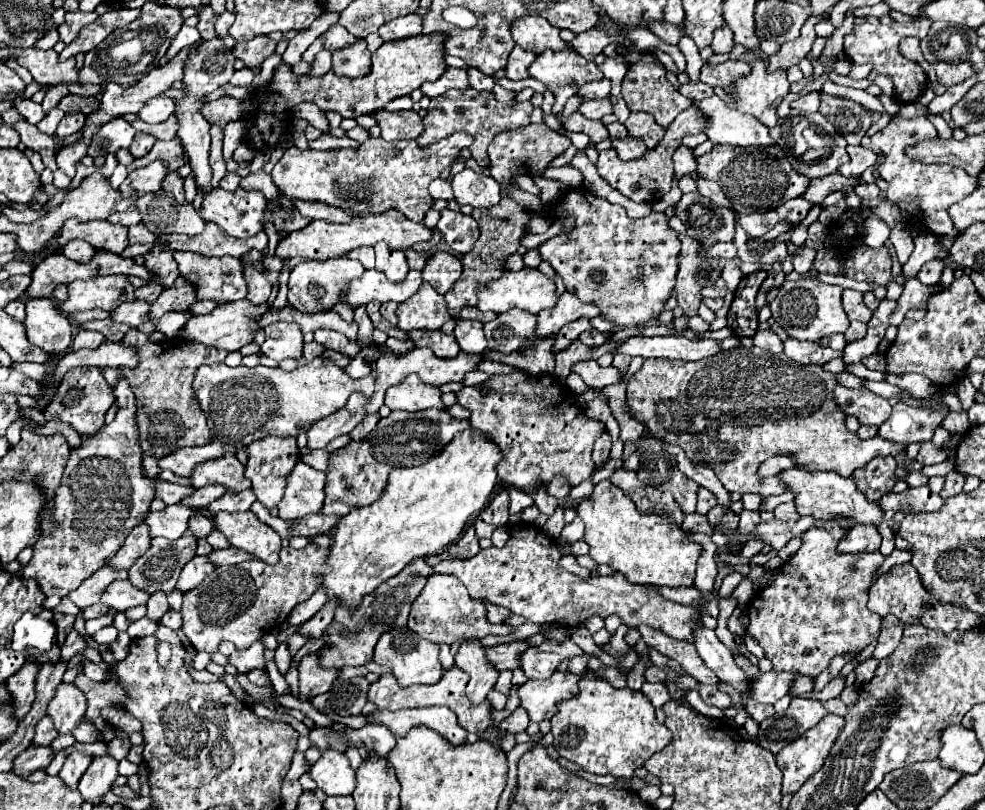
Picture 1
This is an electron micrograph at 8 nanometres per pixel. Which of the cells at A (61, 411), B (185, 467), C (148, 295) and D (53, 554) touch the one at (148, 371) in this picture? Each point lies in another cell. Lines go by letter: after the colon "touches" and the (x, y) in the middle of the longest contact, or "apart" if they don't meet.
A: touches (105, 378)
B: touches (185, 447)
C: apart
D: touches (135, 411)

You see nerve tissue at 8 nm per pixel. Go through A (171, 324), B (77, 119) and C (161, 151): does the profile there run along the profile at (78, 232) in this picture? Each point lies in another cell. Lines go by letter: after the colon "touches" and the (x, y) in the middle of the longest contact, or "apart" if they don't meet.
A: apart
B: apart
C: apart

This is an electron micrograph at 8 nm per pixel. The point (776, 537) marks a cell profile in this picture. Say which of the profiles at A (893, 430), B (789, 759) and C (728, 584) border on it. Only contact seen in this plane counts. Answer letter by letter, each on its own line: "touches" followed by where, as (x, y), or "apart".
A: apart
B: apart
C: apart

